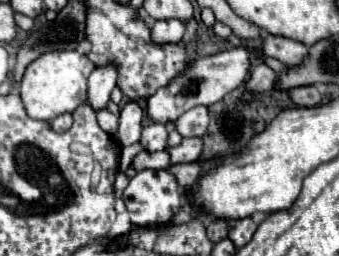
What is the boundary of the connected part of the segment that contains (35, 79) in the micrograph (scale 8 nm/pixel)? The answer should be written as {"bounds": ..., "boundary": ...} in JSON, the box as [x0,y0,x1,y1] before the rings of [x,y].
{"bounds":[20,50,94,122],"boundary":[[[58,50],[42,54],[26,68],[26,74],[20,82],[20,96],[28,116],[48,122],[60,114],[74,112],[78,104],[86,102],[86,84],[94,68],[94,62],[86,54],[80,54],[76,50]]]}

